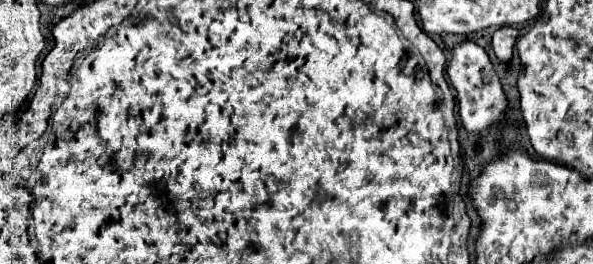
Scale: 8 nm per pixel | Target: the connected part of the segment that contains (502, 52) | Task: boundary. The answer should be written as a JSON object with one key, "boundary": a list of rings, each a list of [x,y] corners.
{"boundary":[[[503,26],[493,34],[493,52],[501,62],[511,60],[517,36],[519,36],[519,32],[515,28],[511,28],[511,26]]]}

